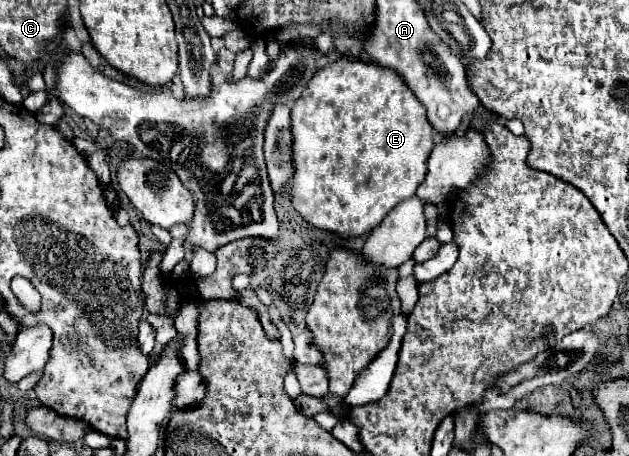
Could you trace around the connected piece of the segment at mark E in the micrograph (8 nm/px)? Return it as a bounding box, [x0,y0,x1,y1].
[292,59,434,237]

